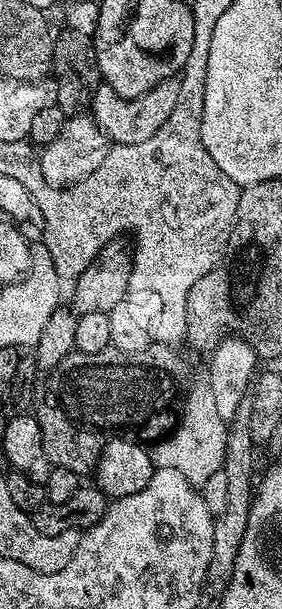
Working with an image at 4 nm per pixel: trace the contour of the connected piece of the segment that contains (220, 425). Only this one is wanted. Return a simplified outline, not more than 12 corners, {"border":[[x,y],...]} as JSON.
{"border":[[210,386],[150,450],[196,487],[222,470],[228,426]]}

